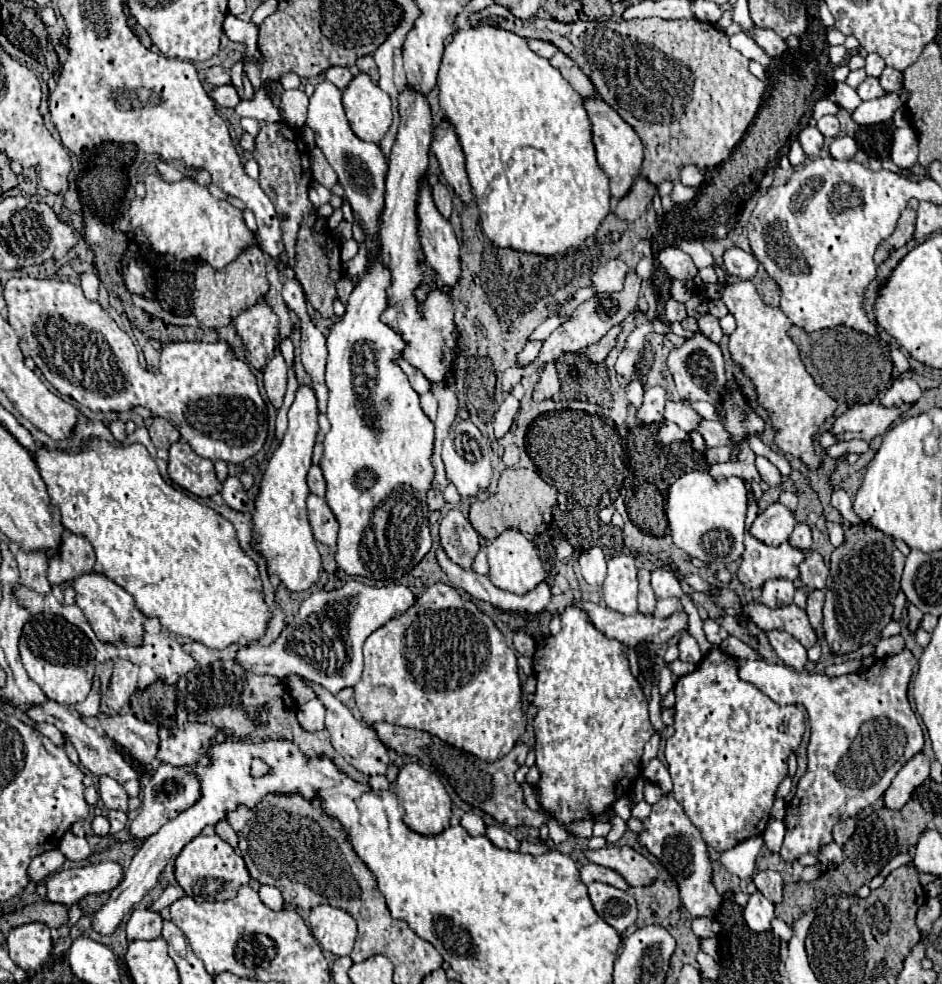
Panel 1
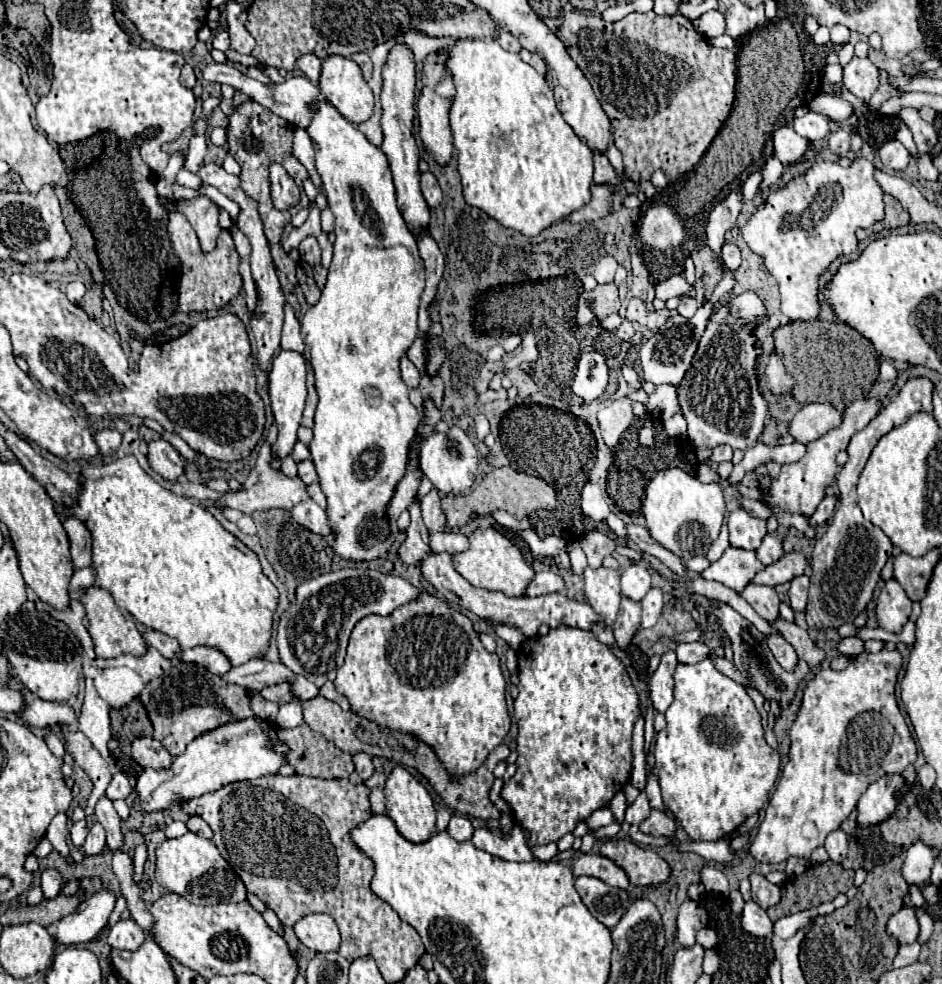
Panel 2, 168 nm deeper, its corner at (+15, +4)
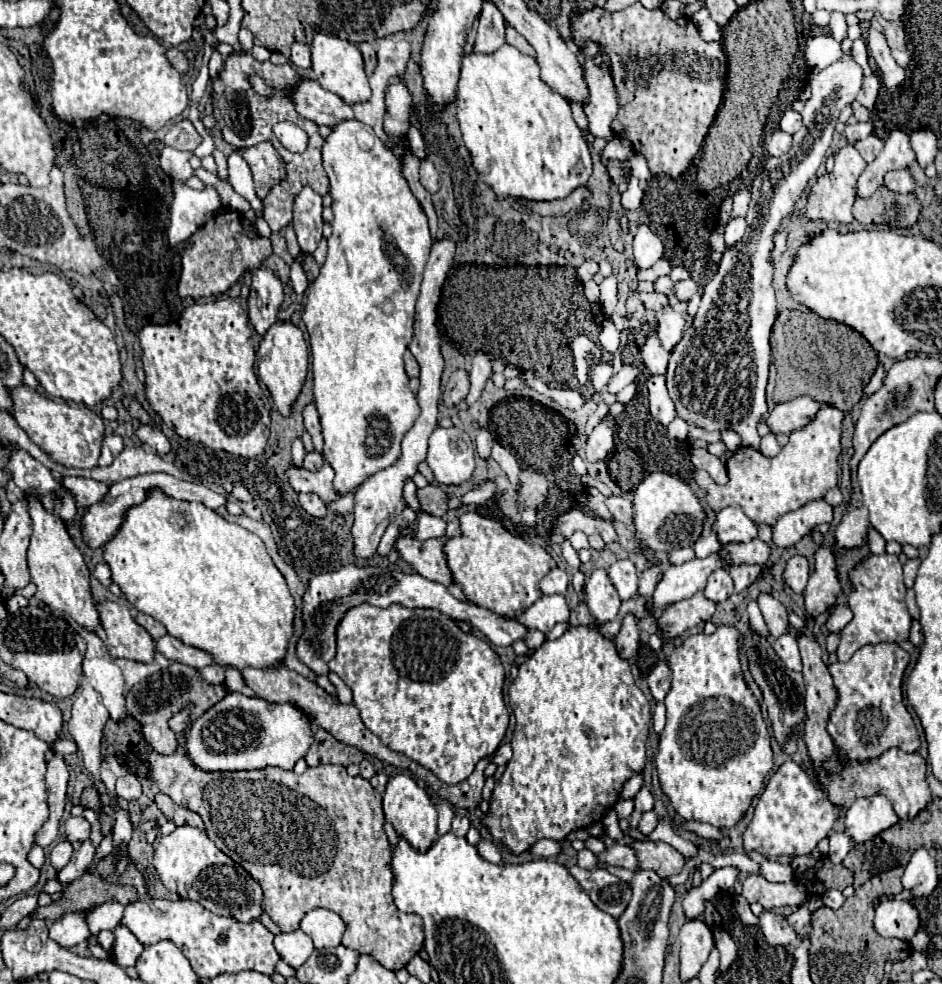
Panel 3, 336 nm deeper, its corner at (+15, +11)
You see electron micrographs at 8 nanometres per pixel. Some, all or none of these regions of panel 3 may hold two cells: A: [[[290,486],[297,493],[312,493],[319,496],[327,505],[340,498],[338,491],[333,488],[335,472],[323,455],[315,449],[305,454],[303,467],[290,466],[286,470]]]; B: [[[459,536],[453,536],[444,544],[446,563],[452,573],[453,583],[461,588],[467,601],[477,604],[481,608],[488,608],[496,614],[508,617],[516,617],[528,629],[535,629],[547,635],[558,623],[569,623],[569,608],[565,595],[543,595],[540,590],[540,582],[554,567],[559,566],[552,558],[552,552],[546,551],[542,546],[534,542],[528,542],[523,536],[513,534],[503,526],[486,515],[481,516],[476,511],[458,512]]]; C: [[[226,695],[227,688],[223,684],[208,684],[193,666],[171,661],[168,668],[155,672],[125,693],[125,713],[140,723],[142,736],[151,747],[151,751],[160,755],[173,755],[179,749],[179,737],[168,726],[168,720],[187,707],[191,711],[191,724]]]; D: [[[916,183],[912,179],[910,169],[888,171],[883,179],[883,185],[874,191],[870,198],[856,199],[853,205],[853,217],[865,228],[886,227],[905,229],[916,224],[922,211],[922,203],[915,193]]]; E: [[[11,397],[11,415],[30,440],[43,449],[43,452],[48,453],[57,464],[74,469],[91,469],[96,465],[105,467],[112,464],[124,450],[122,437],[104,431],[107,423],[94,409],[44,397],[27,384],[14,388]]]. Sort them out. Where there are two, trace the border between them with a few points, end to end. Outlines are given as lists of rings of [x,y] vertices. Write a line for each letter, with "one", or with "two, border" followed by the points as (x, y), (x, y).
A: two, border (324, 461), (316, 471), (310, 471), (303, 466)
B: two, border (542, 596), (538, 597), (519, 615), (514, 616)
C: one
D: two, border (882, 185), (893, 191), (914, 193)
E: two, border (107, 433), (101, 443), (97, 464)

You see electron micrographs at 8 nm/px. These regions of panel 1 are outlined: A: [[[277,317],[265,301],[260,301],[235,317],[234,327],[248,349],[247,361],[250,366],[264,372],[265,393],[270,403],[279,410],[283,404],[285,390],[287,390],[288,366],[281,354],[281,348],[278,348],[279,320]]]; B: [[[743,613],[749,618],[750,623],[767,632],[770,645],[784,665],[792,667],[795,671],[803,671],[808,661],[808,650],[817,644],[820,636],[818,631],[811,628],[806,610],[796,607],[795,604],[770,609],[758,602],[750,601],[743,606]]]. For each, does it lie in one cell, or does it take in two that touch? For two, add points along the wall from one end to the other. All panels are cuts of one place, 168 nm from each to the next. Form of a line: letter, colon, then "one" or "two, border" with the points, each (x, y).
A: two, border (277, 348), (273, 350), (263, 369)
B: two, border (767, 632), (775, 628), (785, 630), (808, 649)

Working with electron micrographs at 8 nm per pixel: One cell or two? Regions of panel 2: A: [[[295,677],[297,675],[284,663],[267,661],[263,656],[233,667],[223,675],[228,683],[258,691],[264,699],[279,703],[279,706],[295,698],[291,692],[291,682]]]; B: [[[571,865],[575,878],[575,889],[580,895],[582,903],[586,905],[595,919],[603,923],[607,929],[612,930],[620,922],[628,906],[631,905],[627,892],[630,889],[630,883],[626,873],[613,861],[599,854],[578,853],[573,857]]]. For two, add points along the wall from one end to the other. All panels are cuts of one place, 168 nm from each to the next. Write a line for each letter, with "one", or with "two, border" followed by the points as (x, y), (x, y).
A: two, border (290, 683), (287, 681), (279, 682), (265, 686), (258, 691)
B: two, border (575, 878), (580, 875), (595, 876), (612, 886), (618, 886), (627, 890)

